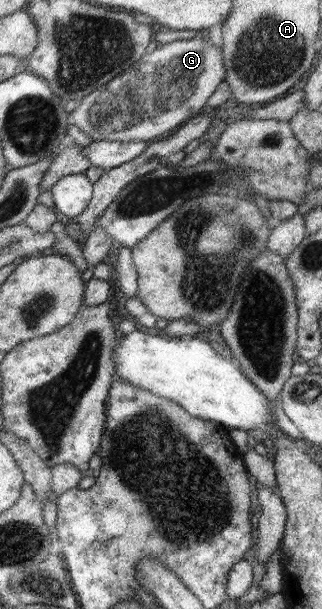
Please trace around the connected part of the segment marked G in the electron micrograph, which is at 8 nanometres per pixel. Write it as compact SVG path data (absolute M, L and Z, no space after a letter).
M197 36L188 40L174 40L157 45L156 49L145 52L132 67L94 89L79 99L78 106L68 113L68 123L86 133L92 141L148 141L170 134L186 120L199 113L216 86L225 79L221 49L215 44L202 41Z

